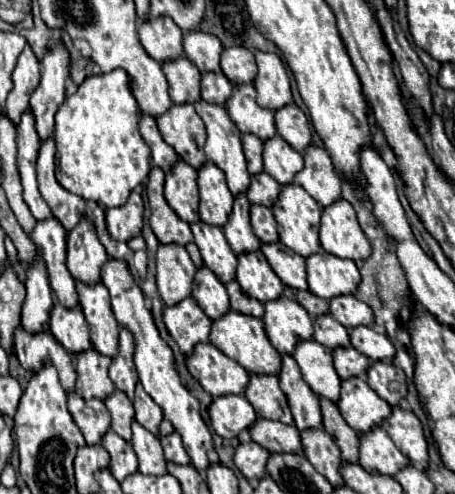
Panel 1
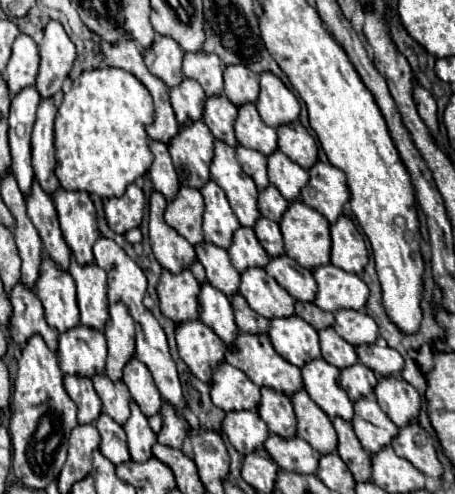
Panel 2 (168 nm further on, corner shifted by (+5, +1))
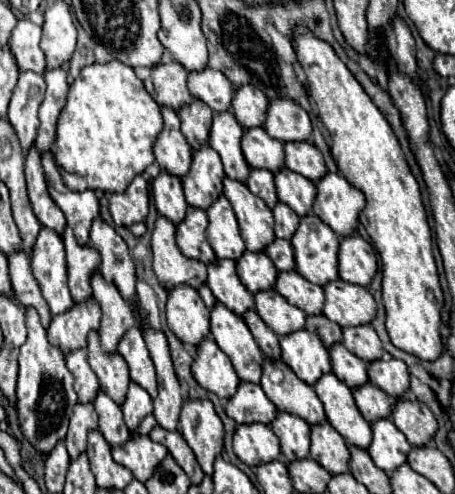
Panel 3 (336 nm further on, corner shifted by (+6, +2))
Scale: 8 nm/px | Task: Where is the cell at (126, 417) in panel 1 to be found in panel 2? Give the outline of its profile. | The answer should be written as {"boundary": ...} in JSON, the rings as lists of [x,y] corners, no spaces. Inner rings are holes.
{"boundary":[[[94,374],[94,388],[102,400],[104,412],[110,414],[118,424],[124,424],[130,416],[130,392],[126,388],[126,384],[122,380],[118,382],[110,382],[110,378],[106,378],[106,374]]]}

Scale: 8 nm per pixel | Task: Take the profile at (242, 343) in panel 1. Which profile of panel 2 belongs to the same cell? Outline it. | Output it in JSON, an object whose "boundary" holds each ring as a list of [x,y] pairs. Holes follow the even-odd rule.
{"boundary":[[[240,334],[234,340],[234,346],[238,348],[238,352],[230,352],[226,350],[226,362],[240,368],[256,386],[268,386],[276,392],[282,392],[286,396],[294,396],[298,390],[302,390],[302,372],[300,368],[292,366],[290,362],[286,362],[272,346],[268,336],[254,336],[254,334]]]}

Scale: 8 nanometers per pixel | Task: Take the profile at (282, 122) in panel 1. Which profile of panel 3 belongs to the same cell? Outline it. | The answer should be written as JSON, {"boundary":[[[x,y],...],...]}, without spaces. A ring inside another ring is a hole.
{"boundary":[[[289,141],[283,147],[285,147],[285,165],[291,171],[301,173],[303,177],[307,177],[311,181],[317,181],[317,177],[321,177],[321,173],[325,173],[323,155],[313,143]]]}

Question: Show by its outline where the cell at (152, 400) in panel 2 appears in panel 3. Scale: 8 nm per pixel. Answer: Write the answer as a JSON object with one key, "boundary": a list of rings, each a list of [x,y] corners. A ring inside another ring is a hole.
{"boundary":[[[139,327],[129,329],[125,337],[119,341],[119,353],[129,365],[131,381],[141,385],[151,399],[157,397],[157,379],[155,379],[155,365],[147,351],[147,345],[143,341],[143,333]]]}

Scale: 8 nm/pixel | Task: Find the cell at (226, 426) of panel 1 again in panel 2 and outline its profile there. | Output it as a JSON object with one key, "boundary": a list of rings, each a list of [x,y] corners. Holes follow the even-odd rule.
{"boundary":[[[240,410],[240,412],[228,412],[224,418],[224,434],[228,436],[230,444],[242,454],[252,454],[262,442],[266,442],[268,426],[262,422],[262,418],[252,410]]]}

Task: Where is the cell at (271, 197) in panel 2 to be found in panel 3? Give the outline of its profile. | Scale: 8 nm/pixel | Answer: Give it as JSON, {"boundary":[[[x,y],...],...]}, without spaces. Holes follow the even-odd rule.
{"boundary":[[[277,203],[273,207],[273,217],[275,217],[275,235],[281,237],[281,239],[289,239],[295,229],[297,229],[297,221],[299,221],[299,215],[293,213],[293,209],[289,209],[289,205],[285,203]]]}

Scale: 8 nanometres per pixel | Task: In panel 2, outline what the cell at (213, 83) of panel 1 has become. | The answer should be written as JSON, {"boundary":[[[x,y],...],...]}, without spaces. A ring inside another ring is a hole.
{"boundary":[[[224,96],[208,98],[204,104],[204,124],[212,132],[212,136],[228,146],[236,148],[238,140],[234,136],[234,122],[238,116],[238,108]]]}

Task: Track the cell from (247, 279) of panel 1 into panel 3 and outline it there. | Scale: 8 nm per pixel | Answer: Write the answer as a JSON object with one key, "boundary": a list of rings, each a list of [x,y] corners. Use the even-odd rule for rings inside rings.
{"boundary":[[[275,289],[257,291],[253,297],[255,297],[255,311],[277,335],[293,333],[293,329],[305,327],[307,315],[299,307],[291,305]]]}

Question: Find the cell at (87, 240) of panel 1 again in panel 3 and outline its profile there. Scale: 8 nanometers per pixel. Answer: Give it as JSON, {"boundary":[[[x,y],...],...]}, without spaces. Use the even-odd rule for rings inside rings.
{"boundary":[[[45,153],[43,157],[43,169],[45,179],[49,187],[49,195],[57,203],[57,207],[63,211],[67,225],[73,229],[75,239],[79,245],[89,245],[89,231],[93,219],[99,217],[99,201],[91,189],[75,193],[69,191],[55,167],[55,161],[51,153]]]}

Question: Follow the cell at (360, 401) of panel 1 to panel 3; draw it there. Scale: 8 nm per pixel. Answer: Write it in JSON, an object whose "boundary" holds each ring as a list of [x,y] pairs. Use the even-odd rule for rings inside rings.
{"boundary":[[[389,417],[373,419],[369,425],[373,431],[373,439],[367,451],[379,469],[391,473],[393,469],[397,469],[397,465],[405,463],[405,453],[409,453],[409,441],[393,425],[393,421],[389,421]]]}

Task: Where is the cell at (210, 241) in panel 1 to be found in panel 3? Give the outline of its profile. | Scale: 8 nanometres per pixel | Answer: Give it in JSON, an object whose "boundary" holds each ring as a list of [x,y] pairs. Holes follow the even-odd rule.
{"boundary":[[[213,259],[207,263],[207,285],[213,291],[215,299],[223,305],[229,305],[233,313],[243,315],[253,307],[253,295],[245,285],[241,285],[235,273],[235,261]]]}

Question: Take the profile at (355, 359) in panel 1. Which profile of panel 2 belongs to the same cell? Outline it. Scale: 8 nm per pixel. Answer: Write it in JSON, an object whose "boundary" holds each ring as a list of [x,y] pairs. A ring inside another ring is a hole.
{"boundary":[[[354,364],[354,366],[342,370],[340,382],[342,382],[342,388],[346,390],[348,398],[352,402],[358,402],[358,398],[366,398],[366,396],[374,394],[374,386],[376,386],[378,378],[364,364]]]}

